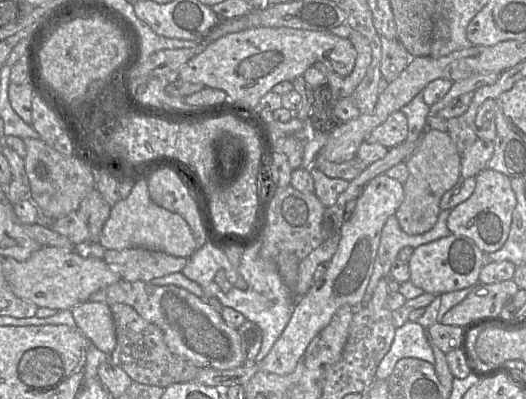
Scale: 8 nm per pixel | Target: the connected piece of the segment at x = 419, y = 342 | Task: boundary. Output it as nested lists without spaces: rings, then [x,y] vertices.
[[[408,321],[396,328],[392,345],[378,366],[376,378],[388,380],[396,363],[402,358],[418,358],[433,365],[435,363],[427,330],[418,322]]]

